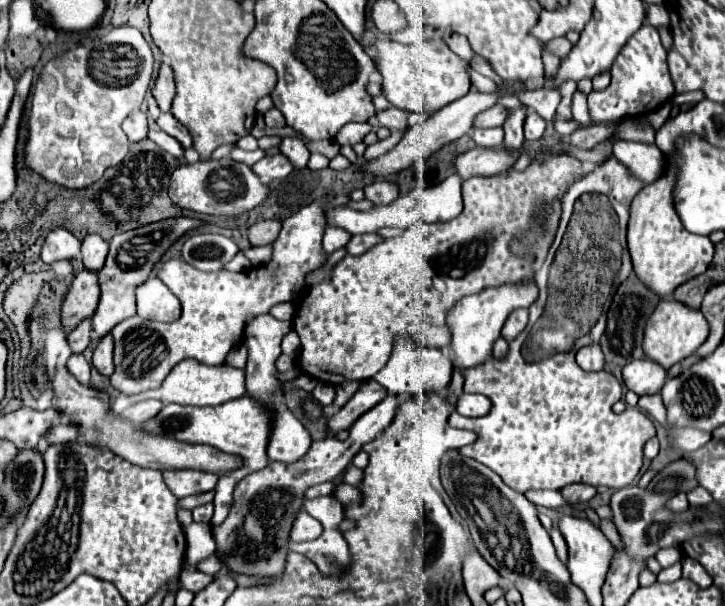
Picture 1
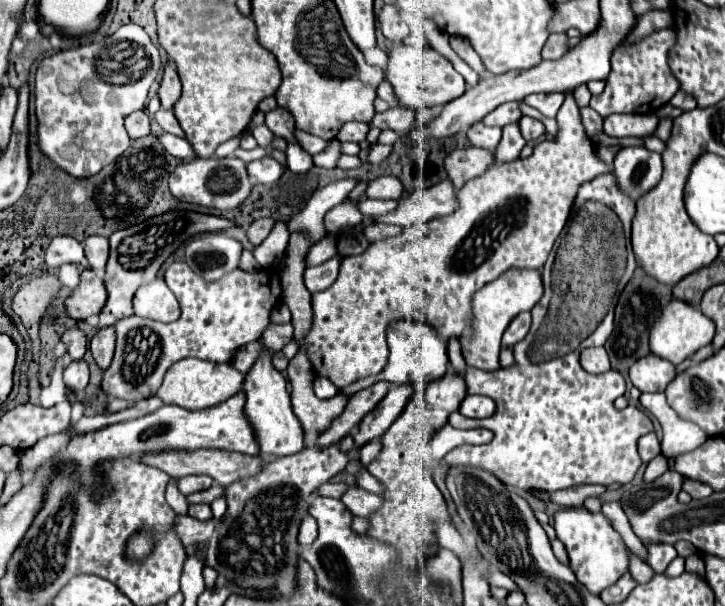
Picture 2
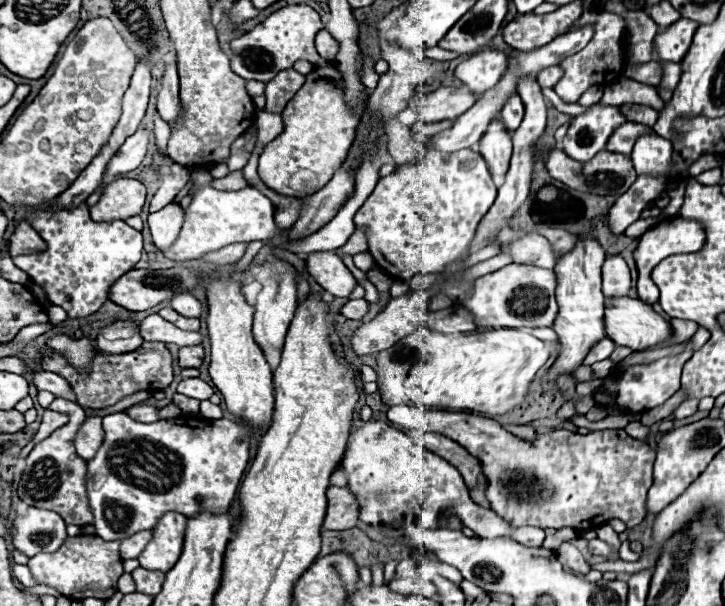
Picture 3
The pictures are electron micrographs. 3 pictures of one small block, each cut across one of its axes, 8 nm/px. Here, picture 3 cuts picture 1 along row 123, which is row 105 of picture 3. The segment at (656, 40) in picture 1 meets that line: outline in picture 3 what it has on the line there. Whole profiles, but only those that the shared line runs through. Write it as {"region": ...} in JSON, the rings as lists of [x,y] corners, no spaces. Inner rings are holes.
{"region":[[[594,104],[584,114],[574,116],[568,134],[564,136],[562,148],[572,160],[588,162],[598,152],[606,150],[608,138],[624,122],[626,116],[620,114],[618,106]]]}

